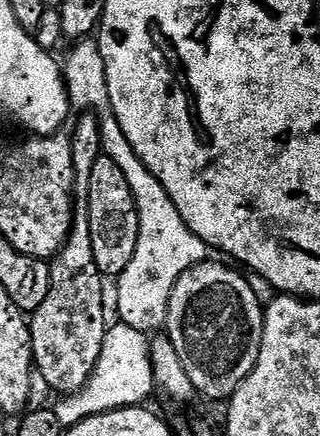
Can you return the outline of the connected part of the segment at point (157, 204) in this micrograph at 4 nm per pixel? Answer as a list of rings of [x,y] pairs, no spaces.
[[[98,39],[81,40],[72,43],[70,47],[71,53],[68,54],[67,61],[65,59],[62,61],[61,67],[63,79],[67,81],[67,97],[71,100],[71,107],[83,114],[92,112],[98,114],[102,130],[103,155],[113,158],[113,162],[117,162],[117,166],[121,166],[121,171],[125,173],[125,179],[129,182],[129,190],[133,190],[133,198],[137,206],[137,218],[139,219],[137,250],[133,253],[133,262],[129,262],[129,266],[125,266],[125,270],[117,277],[117,284],[119,284],[118,319],[125,326],[133,326],[133,330],[154,334],[158,328],[160,331],[167,327],[173,286],[177,286],[177,282],[181,278],[181,274],[185,274],[185,270],[202,264],[208,259],[209,249],[204,240],[197,238],[197,234],[193,234],[193,230],[189,230],[189,226],[185,226],[185,218],[181,218],[181,214],[177,214],[177,206],[173,206],[173,198],[169,198],[169,194],[165,194],[165,186],[161,186],[161,182],[149,171],[145,162],[141,162],[141,158],[137,158],[137,150],[133,150],[133,146],[129,146],[129,138],[125,138],[125,130],[121,130],[115,113],[111,111],[109,82],[105,78],[105,58],[101,58]]]

